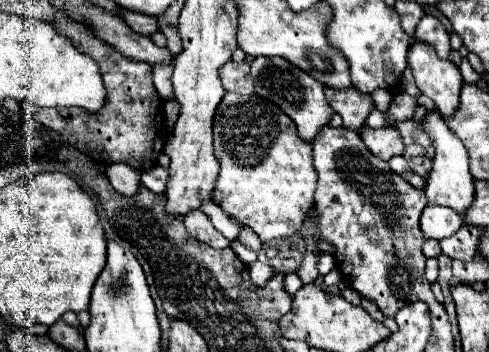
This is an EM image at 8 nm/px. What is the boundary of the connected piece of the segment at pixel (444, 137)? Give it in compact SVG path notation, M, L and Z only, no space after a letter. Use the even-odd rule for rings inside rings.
M427 110L427 114L423 116L423 120L419 124L421 124L423 132L429 134L431 146L435 148L433 170L427 176L427 184L425 184L427 202L439 204L439 206L449 206L449 208L457 210L459 214L463 214L463 210L469 208L469 204L473 202L473 176L469 172L465 146L461 144L461 140L457 140L455 132L449 130L449 126L445 124L443 116L437 110Z

